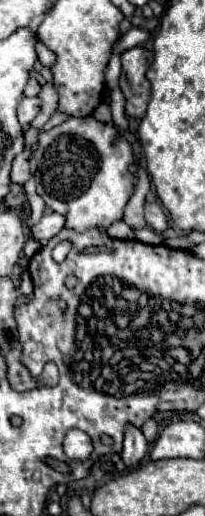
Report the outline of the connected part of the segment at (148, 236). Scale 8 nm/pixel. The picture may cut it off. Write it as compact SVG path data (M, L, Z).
M139 228L139 230L135 230L135 240L143 242L143 244L153 244L153 246L163 244L163 236L157 234L157 232L153 232L151 228Z

